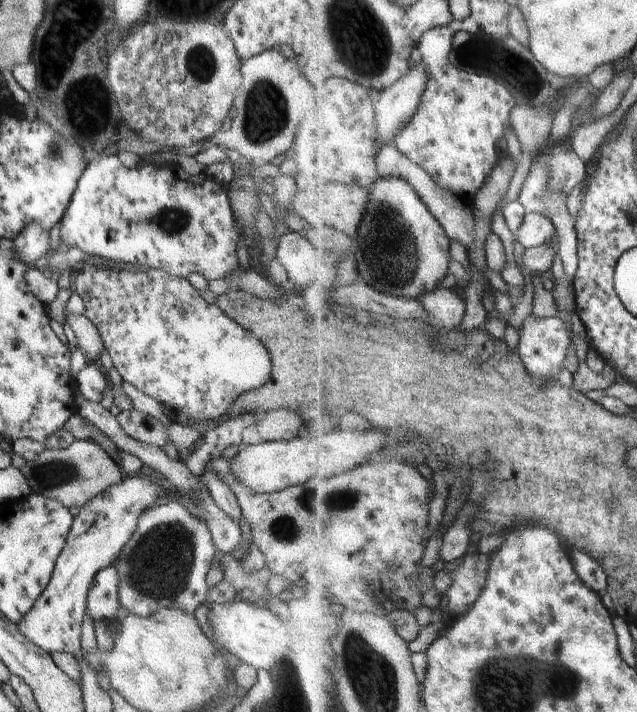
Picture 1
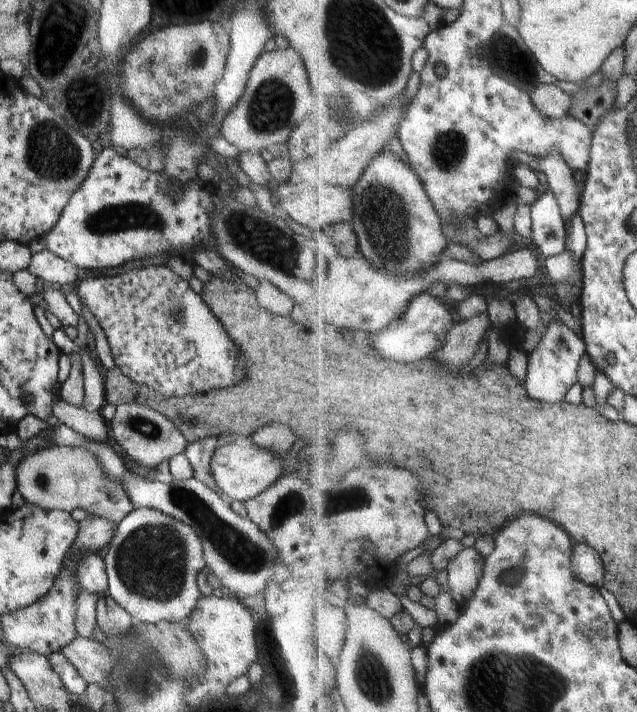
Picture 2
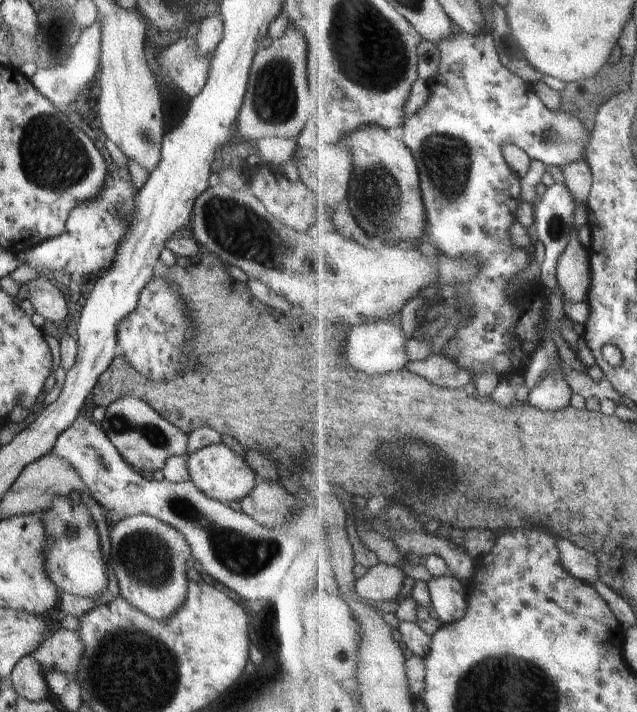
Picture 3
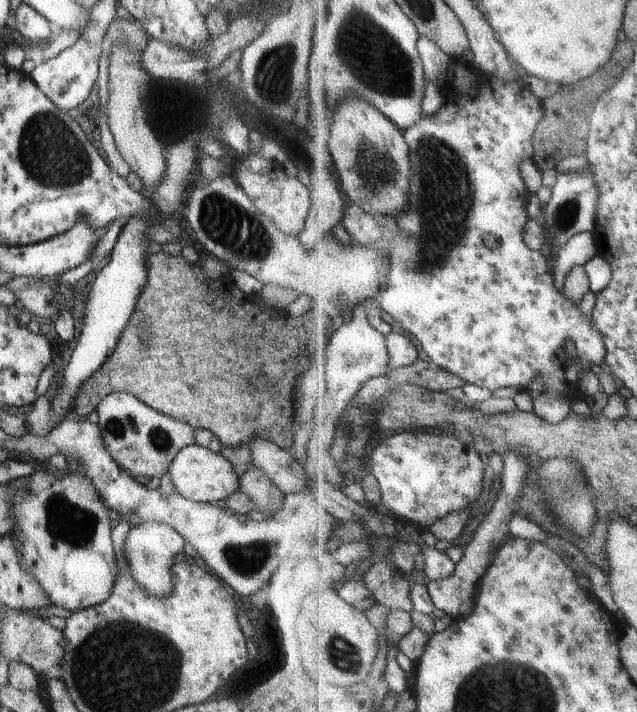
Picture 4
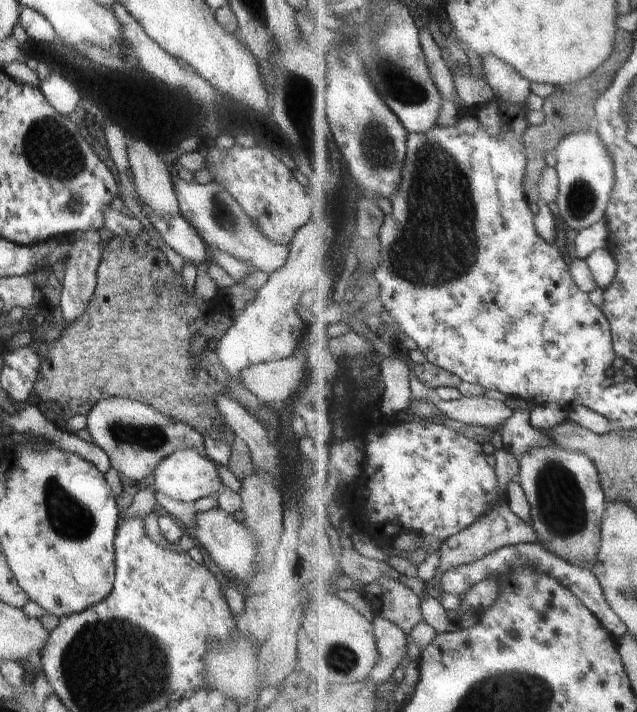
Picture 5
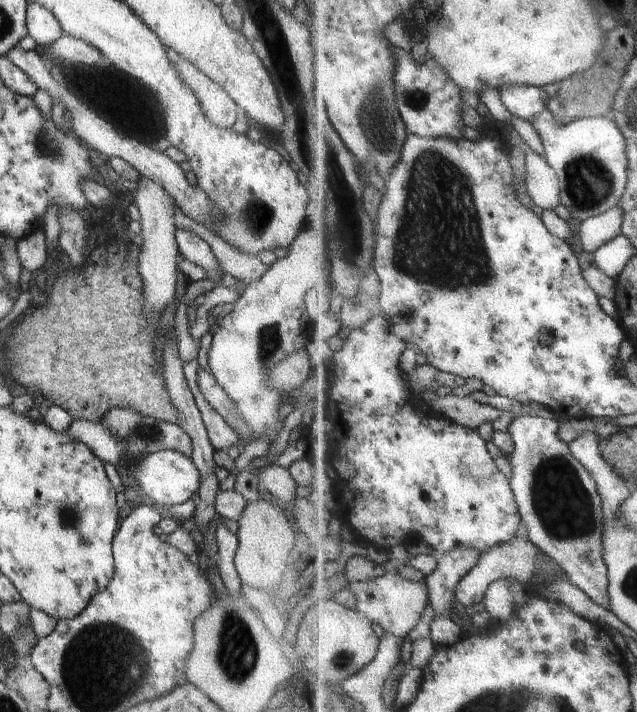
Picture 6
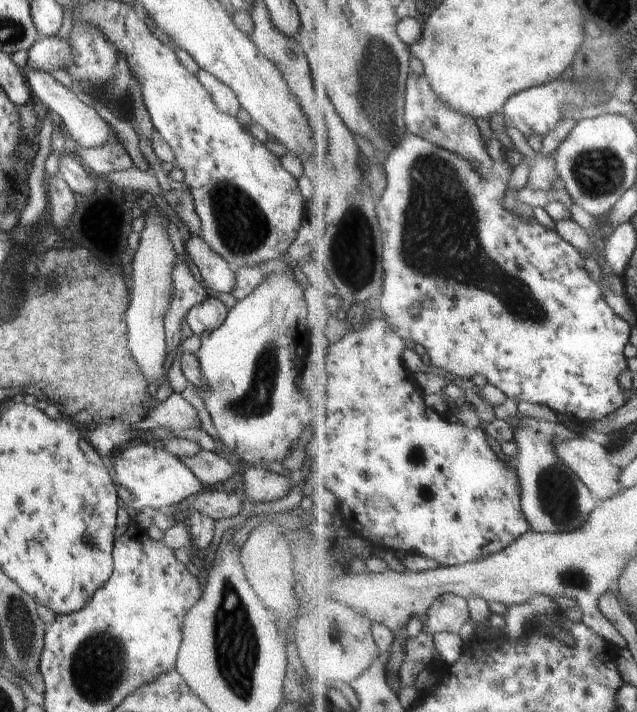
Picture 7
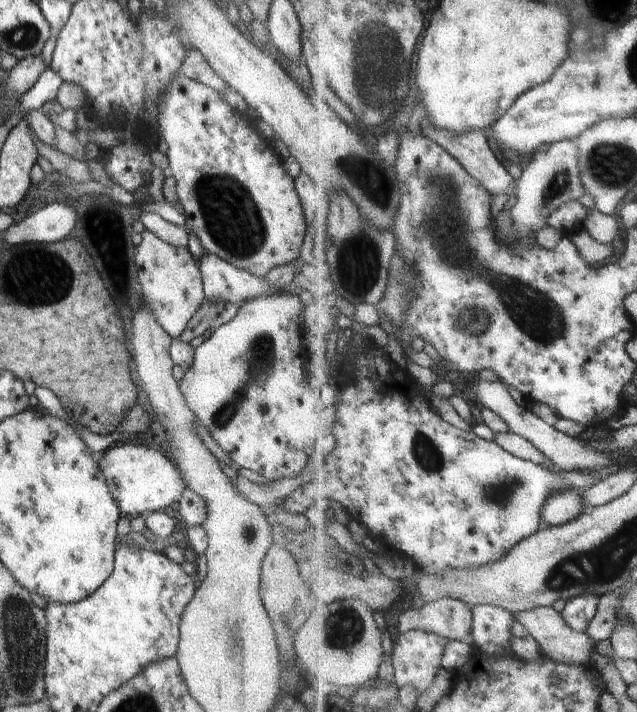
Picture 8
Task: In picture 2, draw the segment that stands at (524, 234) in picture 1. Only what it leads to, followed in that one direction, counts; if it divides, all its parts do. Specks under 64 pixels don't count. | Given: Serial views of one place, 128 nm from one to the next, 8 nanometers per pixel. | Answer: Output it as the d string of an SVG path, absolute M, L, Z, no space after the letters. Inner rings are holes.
M554 192L546 194L531 207L532 242L547 258L564 254L567 247L568 222L562 204Z

